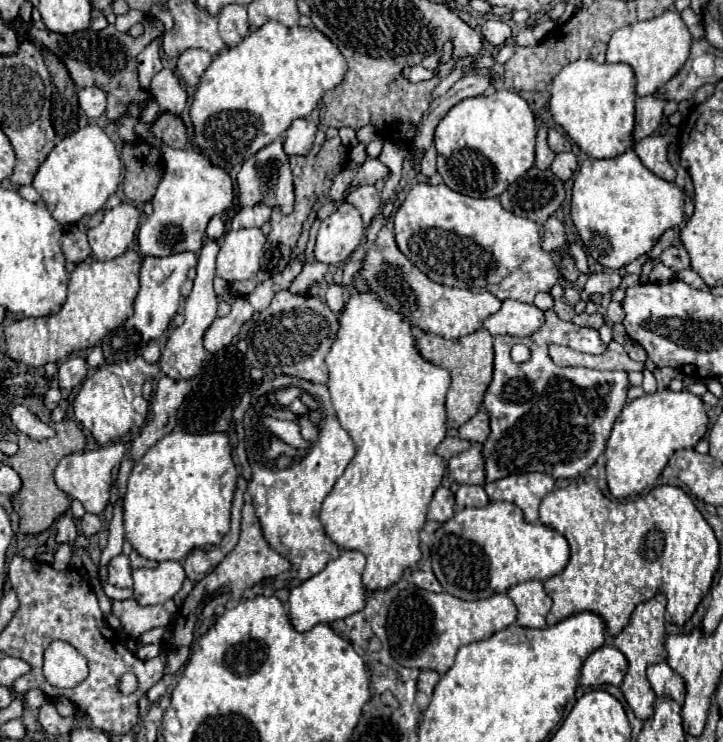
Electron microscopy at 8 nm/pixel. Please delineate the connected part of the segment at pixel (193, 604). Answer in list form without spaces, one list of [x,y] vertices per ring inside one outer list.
[[[250,501],[244,503],[242,509],[242,533],[240,533],[240,541],[238,545],[222,559],[222,563],[210,573],[206,575],[200,583],[194,585],[194,591],[190,591],[190,595],[186,597],[176,621],[174,621],[174,631],[170,637],[170,645],[176,647],[188,647],[192,643],[192,631],[198,619],[202,617],[212,617],[214,609],[218,605],[224,605],[230,599],[240,599],[244,589],[260,583],[266,577],[274,577],[280,575],[282,571],[290,569],[290,561],[286,557],[282,557],[280,553],[276,553],[262,537],[262,529],[260,529],[260,521],[254,513],[254,505]]]

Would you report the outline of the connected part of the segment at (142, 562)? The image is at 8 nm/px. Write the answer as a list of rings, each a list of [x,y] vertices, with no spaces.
[[[135,550],[131,552],[129,559],[133,570],[136,570],[138,568],[154,568],[159,565],[159,563],[156,561],[141,557]]]

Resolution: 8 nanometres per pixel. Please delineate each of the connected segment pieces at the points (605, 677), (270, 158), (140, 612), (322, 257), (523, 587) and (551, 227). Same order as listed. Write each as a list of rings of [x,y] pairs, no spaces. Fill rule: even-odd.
[[[602,645],[582,665],[580,683],[588,687],[620,685],[628,671],[626,657],[614,645]]]
[[[276,139],[274,143],[266,145],[258,153],[254,153],[242,165],[236,181],[238,181],[238,191],[240,191],[238,205],[246,207],[246,205],[252,205],[252,203],[264,203],[268,207],[280,205],[284,213],[290,213],[292,211],[292,205],[294,205],[292,173],[290,173],[290,165],[288,165],[288,155],[282,149],[282,139]]]
[[[134,599],[128,601],[112,601],[112,613],[120,619],[124,633],[132,637],[140,637],[142,633],[168,625],[176,615],[174,601],[166,601],[162,605],[138,605]]]
[[[342,203],[330,217],[320,223],[314,257],[320,263],[338,265],[350,257],[362,237],[364,223],[360,211],[350,203]]]
[[[524,581],[508,591],[508,597],[518,609],[518,625],[524,627],[546,627],[546,615],[552,607],[552,599],[544,591],[540,581]]]
[[[550,217],[546,223],[544,223],[544,241],[542,241],[542,249],[552,253],[552,251],[558,251],[562,253],[566,249],[566,233],[564,233],[564,225],[556,219],[556,217]]]

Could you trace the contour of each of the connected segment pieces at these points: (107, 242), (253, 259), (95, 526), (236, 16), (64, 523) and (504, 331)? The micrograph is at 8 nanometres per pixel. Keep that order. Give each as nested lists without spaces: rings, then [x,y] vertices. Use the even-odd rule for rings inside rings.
[[[120,203],[110,209],[98,227],[88,229],[92,257],[98,261],[108,261],[122,255],[134,241],[138,221],[140,213],[130,203]]]
[[[258,227],[228,231],[218,239],[220,251],[216,259],[216,275],[230,283],[256,277],[264,243],[266,235]]]
[[[86,513],[82,519],[82,531],[90,537],[90,535],[94,535],[94,533],[98,533],[100,529],[102,529],[102,521],[100,521],[100,517],[98,515],[92,515],[92,513]]]
[[[226,5],[218,15],[218,29],[220,29],[220,37],[226,41],[228,47],[238,45],[250,33],[246,7]]]
[[[64,513],[58,521],[56,521],[56,541],[58,543],[68,543],[68,545],[74,545],[74,539],[76,539],[76,523],[72,519],[70,513]]]
[[[506,299],[502,303],[502,309],[494,315],[490,315],[484,321],[484,327],[492,335],[516,335],[516,337],[528,337],[532,335],[540,325],[544,323],[544,313],[534,307],[520,301]]]

